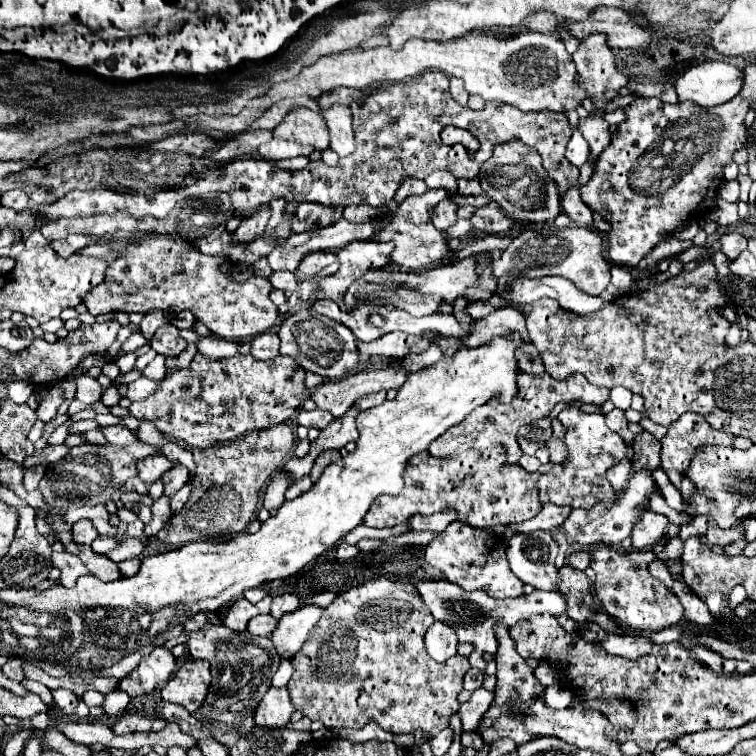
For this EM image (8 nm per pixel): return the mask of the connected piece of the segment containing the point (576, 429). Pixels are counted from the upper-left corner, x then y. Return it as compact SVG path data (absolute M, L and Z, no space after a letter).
M569 407L559 413L559 421L567 425L567 463L555 465L549 473L541 475L537 481L541 491L541 505L555 503L555 505L571 505L571 507L593 507L595 503L607 503L611 505L611 499L615 497L615 491L611 483L605 477L605 471L615 465L619 459L625 457L625 443L623 439L607 429L605 417L601 413L581 413L579 407Z

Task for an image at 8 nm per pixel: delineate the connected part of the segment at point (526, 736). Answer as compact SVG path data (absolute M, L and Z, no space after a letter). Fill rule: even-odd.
M501 713L499 719L485 731L483 741L485 741L487 745L491 745L493 741L503 739L503 737L513 739L517 745L535 739L535 735L523 731L523 719L521 719L519 715L511 715L511 713L509 713L509 715L507 715L507 713Z

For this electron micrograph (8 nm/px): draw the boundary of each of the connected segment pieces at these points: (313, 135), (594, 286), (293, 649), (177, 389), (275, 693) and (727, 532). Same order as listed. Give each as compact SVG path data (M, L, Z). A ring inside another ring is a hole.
M307 107L291 109L273 129L273 139L261 145L259 153L267 161L311 155L329 147L329 133L323 117Z
M555 225L525 229L511 245L503 251L501 259L495 261L493 275L499 279L499 289L505 287L505 281L515 277L545 277L545 275L563 275L571 279L579 289L589 295L599 295L609 285L609 261L605 255L603 241L599 233L585 227L567 227L559 229Z
M301 605L297 611L281 617L279 627L271 635L279 657L289 659L303 647L323 611L325 609L319 605Z
M197 353L189 367L167 371L157 393L143 403L133 403L129 411L137 419L153 421L167 437L207 449L233 441L243 433L285 423L303 403L303 397L305 373L291 357L279 355L271 365L251 355L213 361Z
M269 687L267 695L263 695L255 709L255 723L257 727L285 727L293 711L295 707L289 699L287 687Z
M713 521L709 523L709 533L707 533L707 539L709 539L709 543L711 545L729 545L731 541L735 541L735 539L741 539L743 537L743 531L741 531L741 527L739 527L739 523L735 525L735 527L731 527L731 529L719 529Z

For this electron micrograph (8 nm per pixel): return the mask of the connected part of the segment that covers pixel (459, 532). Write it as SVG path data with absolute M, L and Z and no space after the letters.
M455 521L443 533L439 533L439 537L425 547L425 559L429 563L429 579L439 577L439 573L433 569L433 567L437 567L445 573L447 581L459 585L463 591L481 589L487 595L491 595L493 599L519 597L523 593L523 581L509 571L503 541L497 539L495 535L491 535L483 529L475 529L467 523Z

